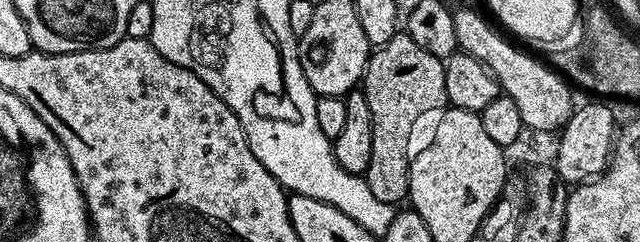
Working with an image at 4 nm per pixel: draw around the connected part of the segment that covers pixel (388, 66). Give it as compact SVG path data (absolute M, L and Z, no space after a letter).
M397 33L368 58L361 90L373 113L373 157L365 178L377 201L399 205L408 198L409 165L424 140L419 126L449 106L443 65L444 60L425 53L406 33Z

